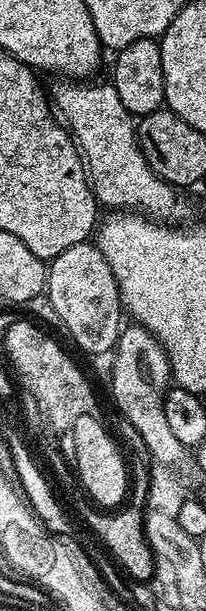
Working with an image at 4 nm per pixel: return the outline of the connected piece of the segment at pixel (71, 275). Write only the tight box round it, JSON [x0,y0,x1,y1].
[44,242,124,356]

